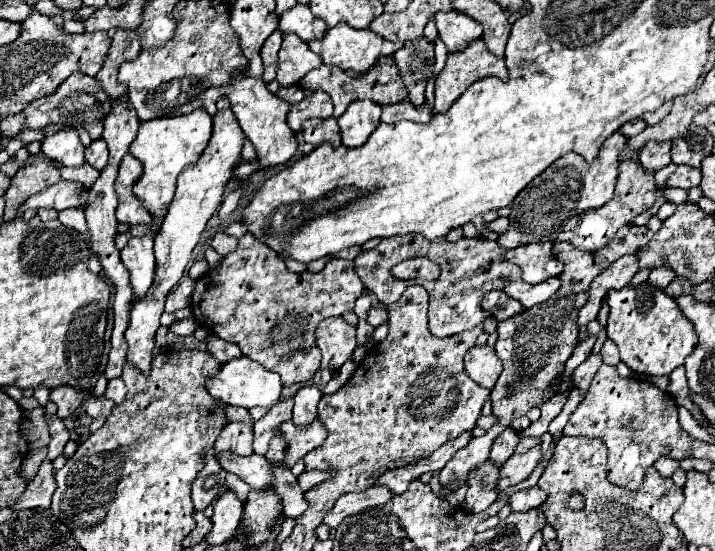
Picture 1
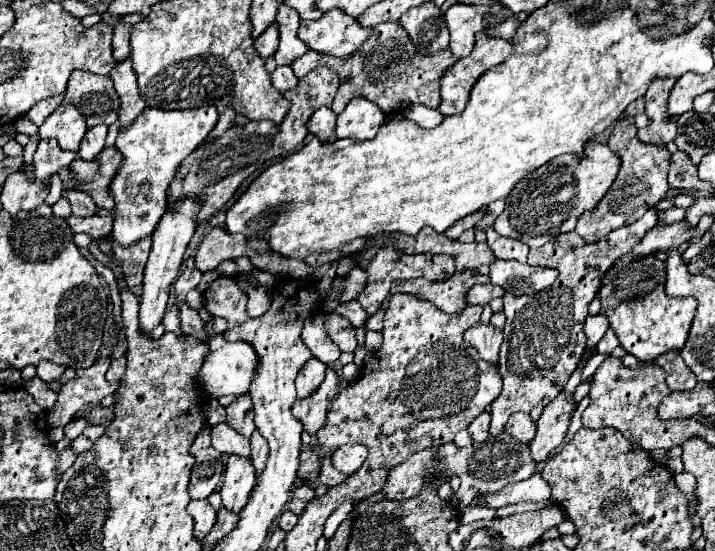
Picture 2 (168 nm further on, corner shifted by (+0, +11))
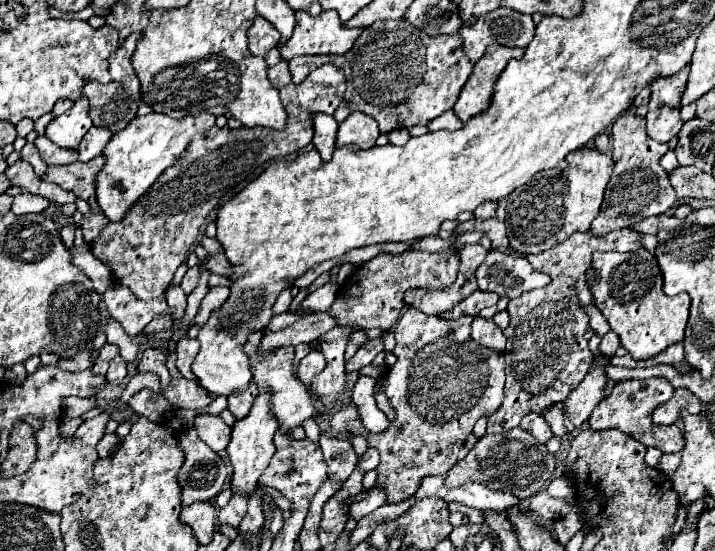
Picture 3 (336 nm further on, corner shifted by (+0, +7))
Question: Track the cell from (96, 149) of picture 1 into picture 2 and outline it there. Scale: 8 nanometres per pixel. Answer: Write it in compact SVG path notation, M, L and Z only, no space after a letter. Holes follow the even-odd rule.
M99 125L99 127L93 127L85 133L83 141L81 141L81 149L79 149L79 157L81 159L95 159L103 145L105 145L105 137L107 137L107 125Z

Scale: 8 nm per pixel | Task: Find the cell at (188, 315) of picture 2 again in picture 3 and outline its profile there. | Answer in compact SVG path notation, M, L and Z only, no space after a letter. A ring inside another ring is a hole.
M171 285L165 293L165 299L169 303L169 307L173 309L173 319L181 319L183 313L185 313L185 307L187 307L187 295L183 293L183 289L179 285Z

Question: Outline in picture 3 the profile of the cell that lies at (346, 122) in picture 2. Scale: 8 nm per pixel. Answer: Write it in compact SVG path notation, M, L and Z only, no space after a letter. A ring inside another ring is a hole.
M351 113L337 131L337 147L345 147L345 145L357 145L359 149L371 149L375 147L375 141L379 137L379 129L373 121L373 117L365 115L365 113Z

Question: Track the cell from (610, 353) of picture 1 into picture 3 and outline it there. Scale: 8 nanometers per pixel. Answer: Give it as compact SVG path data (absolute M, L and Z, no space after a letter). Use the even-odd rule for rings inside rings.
M609 331L609 333L601 339L601 343L599 343L599 351L601 351L603 355L607 355L607 357L613 357L615 351L617 351L617 347L619 347L619 337L617 337L613 331Z

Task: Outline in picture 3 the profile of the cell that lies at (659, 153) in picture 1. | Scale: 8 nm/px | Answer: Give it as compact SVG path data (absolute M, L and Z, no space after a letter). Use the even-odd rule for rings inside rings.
M689 65L671 77L657 77L651 83L651 101L647 111L647 133L655 141L671 141L681 131L681 97L687 85Z

